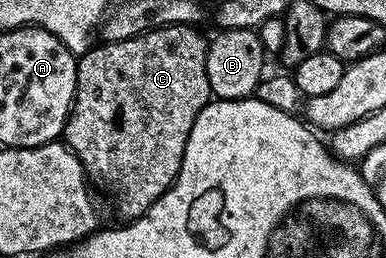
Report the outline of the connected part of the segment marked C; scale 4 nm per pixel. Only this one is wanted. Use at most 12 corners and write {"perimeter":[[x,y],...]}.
{"perimeter":[[197,27],[78,58],[63,142],[122,220],[211,102]]}

